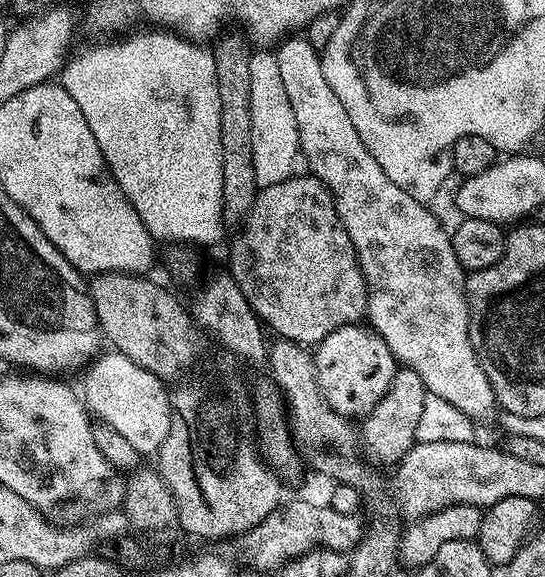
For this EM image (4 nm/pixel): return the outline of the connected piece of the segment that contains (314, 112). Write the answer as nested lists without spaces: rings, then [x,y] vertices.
[[[289,35],[283,38],[275,46],[274,54],[278,65],[278,72],[282,77],[282,84],[286,89],[287,98],[294,113],[294,119],[297,120],[298,139],[300,140],[299,152],[302,154],[302,161],[308,164],[307,172],[311,176],[318,178],[332,193],[332,197],[336,201],[336,210],[340,216],[340,222],[346,231],[346,235],[350,235],[350,243],[356,252],[356,258],[360,264],[364,281],[368,284],[368,312],[366,317],[370,322],[371,328],[375,329],[378,336],[386,343],[386,347],[390,347],[390,351],[395,355],[397,362],[403,368],[418,371],[418,376],[422,378],[422,383],[428,388],[429,394],[438,396],[438,398],[444,399],[448,403],[452,403],[454,407],[464,412],[472,422],[481,423],[487,417],[494,416],[495,413],[498,413],[496,396],[490,387],[490,379],[486,379],[486,371],[482,371],[478,355],[470,343],[468,304],[464,298],[466,270],[458,263],[458,255],[454,255],[454,247],[452,246],[449,230],[447,228],[444,230],[440,226],[439,219],[428,210],[429,206],[425,202],[414,199],[414,195],[406,195],[406,191],[402,191],[402,187],[398,187],[398,183],[394,183],[386,175],[386,171],[382,171],[382,167],[378,167],[374,155],[370,155],[370,151],[366,151],[366,143],[362,143],[358,131],[354,131],[354,123],[350,123],[350,115],[346,115],[346,107],[342,107],[342,99],[338,99],[338,95],[334,95],[334,91],[330,91],[330,83],[326,83],[326,75],[322,71],[320,53],[309,43],[307,36]]]

